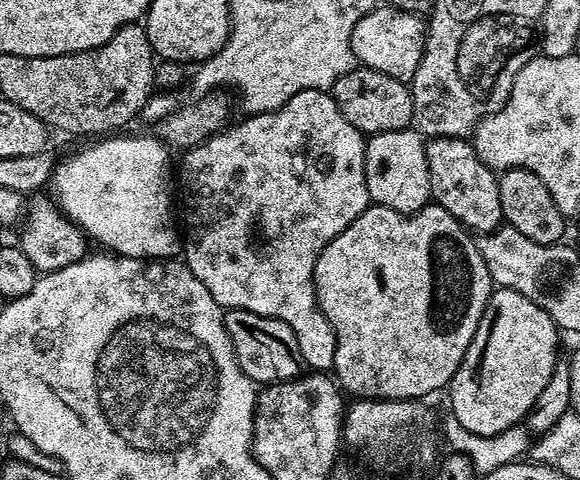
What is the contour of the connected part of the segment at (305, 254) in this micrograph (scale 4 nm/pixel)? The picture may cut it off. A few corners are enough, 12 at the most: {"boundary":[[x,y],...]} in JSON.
{"boundary":[[331,91],[178,164],[182,260],[324,374],[322,250],[370,206]]}

